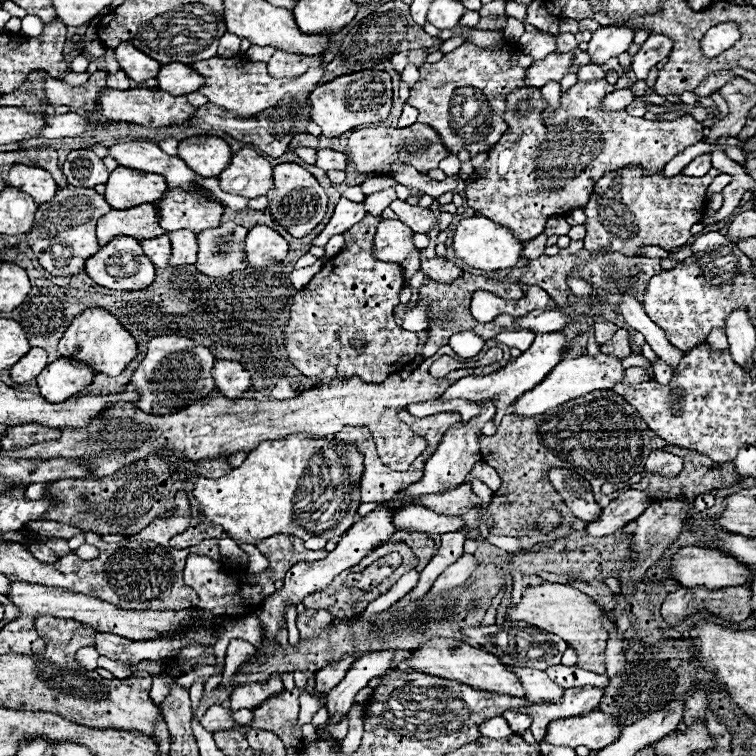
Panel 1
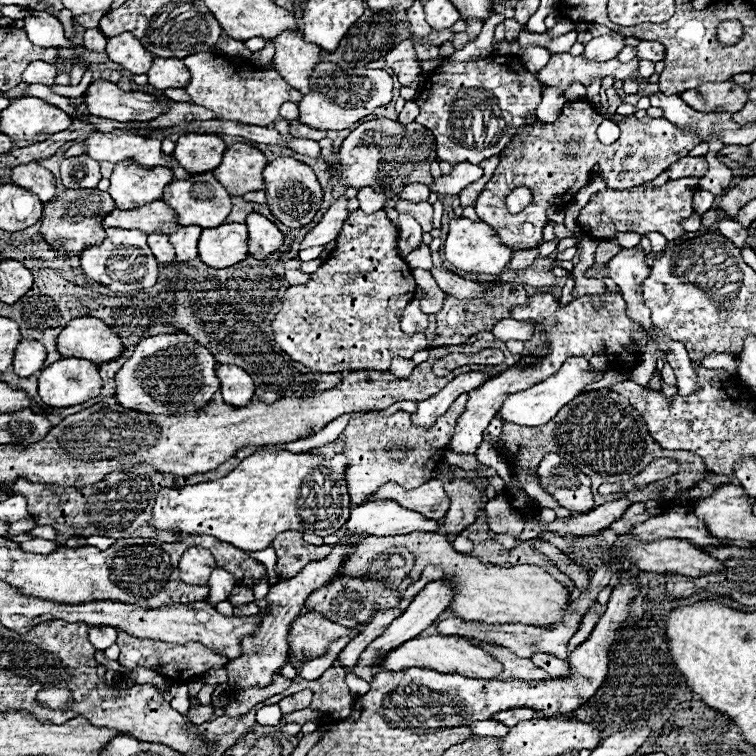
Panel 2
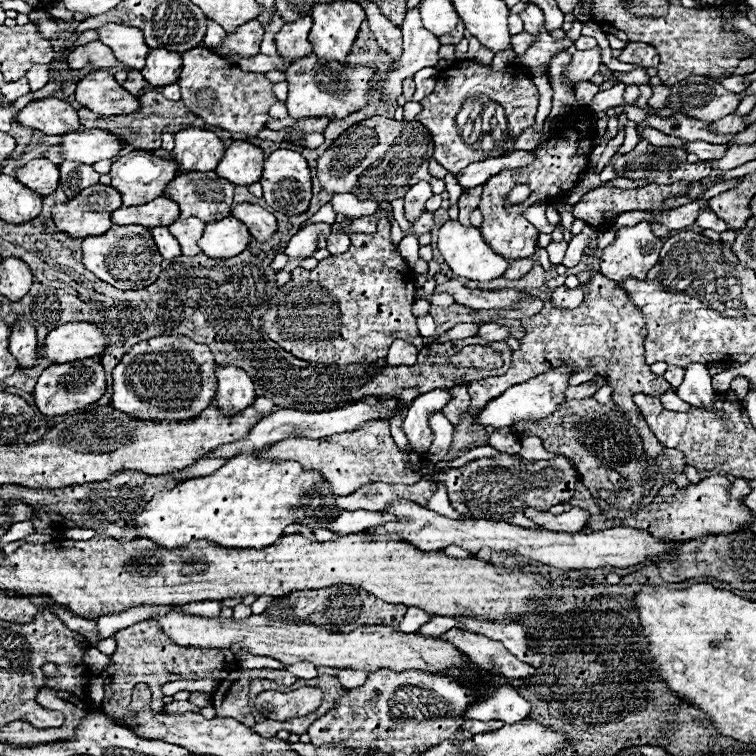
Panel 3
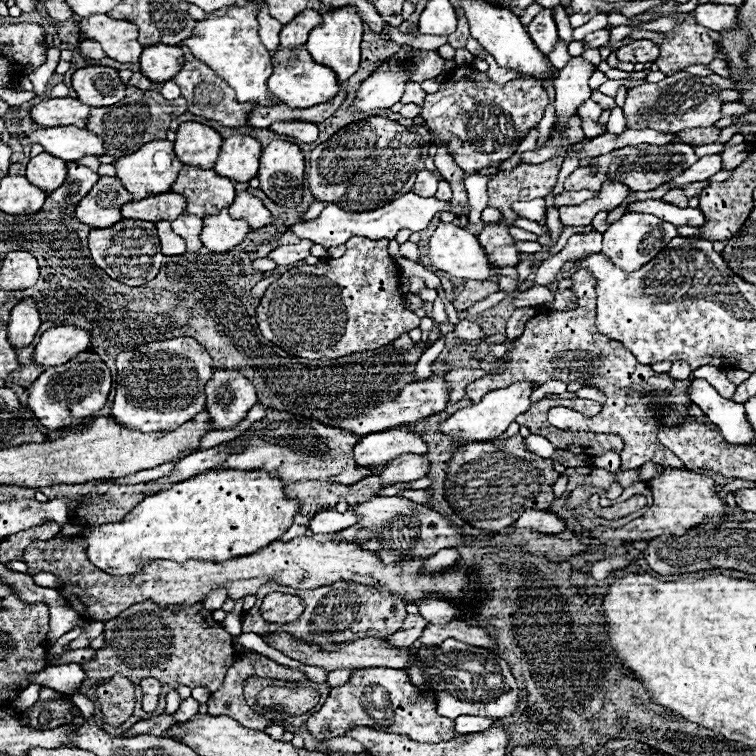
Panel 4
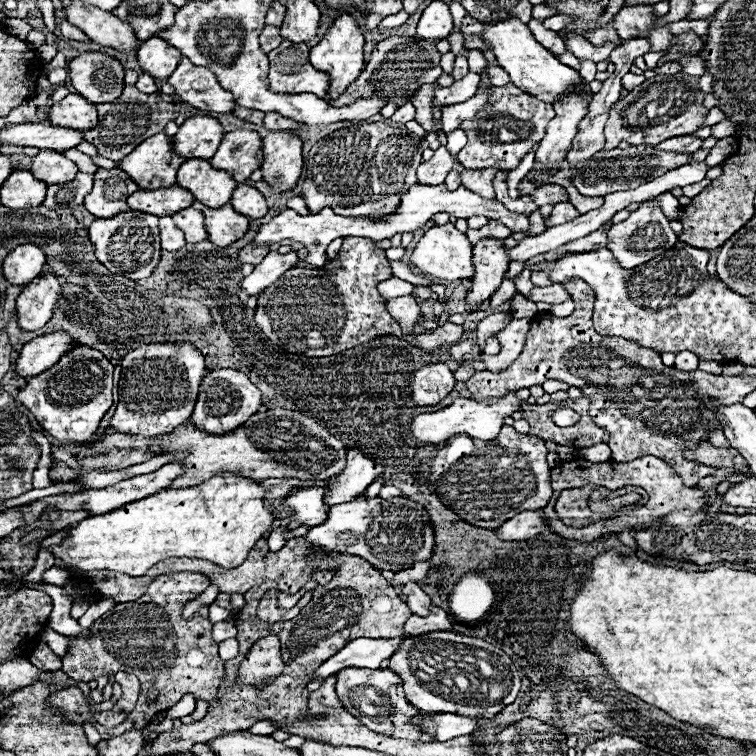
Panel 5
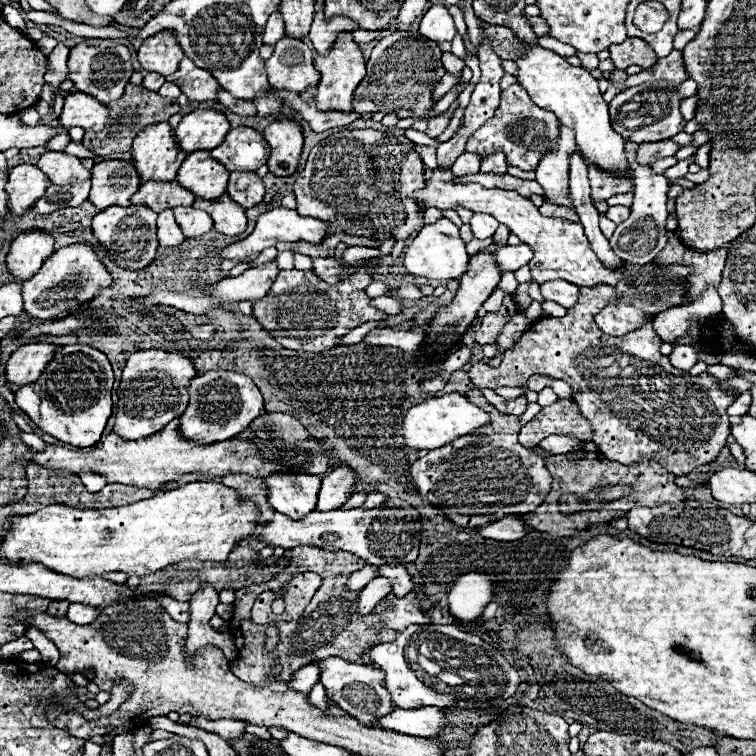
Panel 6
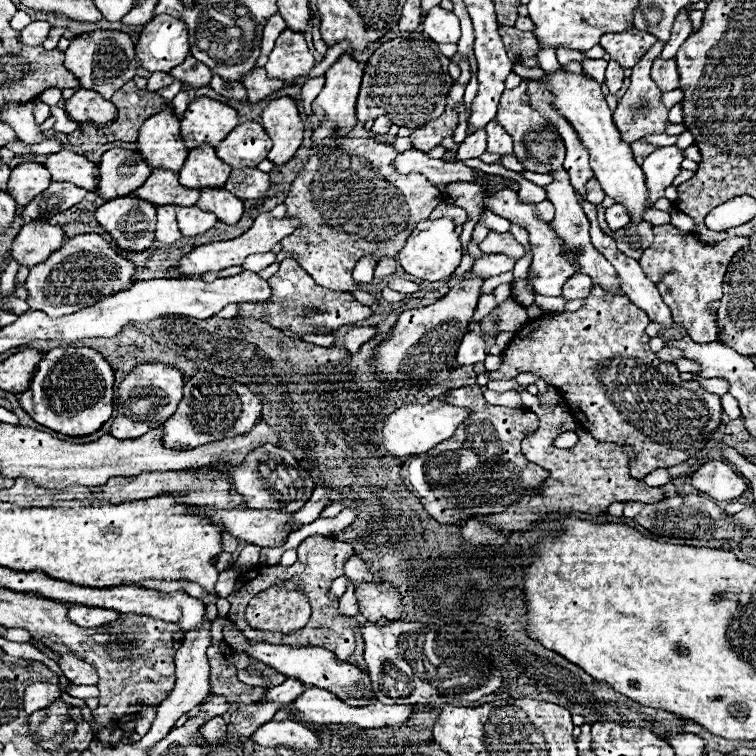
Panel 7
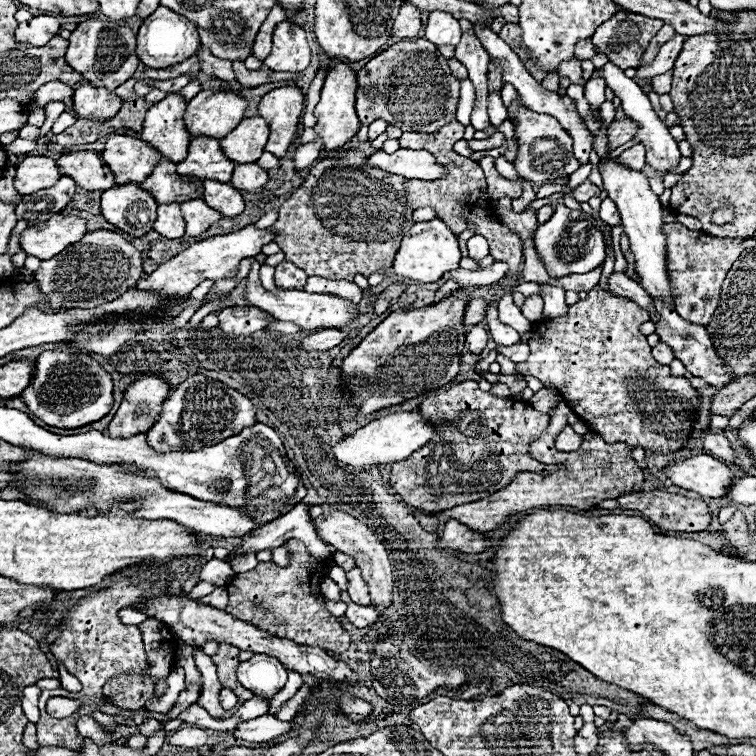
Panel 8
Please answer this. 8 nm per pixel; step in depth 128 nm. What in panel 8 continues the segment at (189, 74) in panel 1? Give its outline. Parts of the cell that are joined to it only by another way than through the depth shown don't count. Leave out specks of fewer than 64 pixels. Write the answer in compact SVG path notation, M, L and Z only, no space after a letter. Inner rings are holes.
M158 6L154 14L144 18L144 24L140 26L138 36L136 36L136 54L138 54L140 62L146 64L148 68L174 66L174 64L184 62L190 56L194 56L198 52L198 48L200 48L200 42L198 42L196 26L186 16L174 14L172 10L166 10L164 6Z

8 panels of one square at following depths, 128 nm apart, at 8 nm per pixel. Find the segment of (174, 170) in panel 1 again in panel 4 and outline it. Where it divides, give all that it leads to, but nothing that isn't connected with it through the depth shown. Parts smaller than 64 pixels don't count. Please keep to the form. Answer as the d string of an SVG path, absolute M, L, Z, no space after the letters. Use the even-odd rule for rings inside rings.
M56 126L56 128L38 128L28 132L32 142L42 144L46 152L54 154L64 162L76 162L82 156L104 156L104 142L86 128L76 126Z

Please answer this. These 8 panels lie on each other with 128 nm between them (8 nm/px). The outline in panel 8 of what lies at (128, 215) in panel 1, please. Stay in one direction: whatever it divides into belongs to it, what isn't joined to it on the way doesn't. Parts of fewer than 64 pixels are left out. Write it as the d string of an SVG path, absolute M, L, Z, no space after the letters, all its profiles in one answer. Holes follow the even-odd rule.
M162 158L154 172L146 178L146 182L140 184L142 190L148 190L154 194L154 200L158 204L166 202L186 202L194 198L202 198L204 186L196 178L184 178L176 172L176 164L170 162L168 158Z

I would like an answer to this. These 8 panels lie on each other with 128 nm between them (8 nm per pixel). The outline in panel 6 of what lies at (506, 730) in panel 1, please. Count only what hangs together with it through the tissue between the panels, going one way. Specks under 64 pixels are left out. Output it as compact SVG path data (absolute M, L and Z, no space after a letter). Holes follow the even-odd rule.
M436 706L408 708L408 710L396 708L388 716L382 716L378 726L392 730L392 732L396 730L396 732L410 734L410 736L430 738L430 736L438 736L446 726L450 726L450 720Z

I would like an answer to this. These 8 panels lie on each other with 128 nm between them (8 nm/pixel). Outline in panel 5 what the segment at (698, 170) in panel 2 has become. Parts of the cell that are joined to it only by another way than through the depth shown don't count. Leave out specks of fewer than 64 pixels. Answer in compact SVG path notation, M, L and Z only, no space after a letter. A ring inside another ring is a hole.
M650 144L630 146L626 150L620 150L620 148L600 150L592 158L578 164L576 176L572 178L572 184L576 186L576 190L582 196L592 196L592 198L594 196L608 196L608 194L614 194L614 192L638 188L638 186L650 182L650 178L658 178L666 170L674 170L674 166L684 166L690 160L692 160L690 154L664 152L664 150L656 150Z

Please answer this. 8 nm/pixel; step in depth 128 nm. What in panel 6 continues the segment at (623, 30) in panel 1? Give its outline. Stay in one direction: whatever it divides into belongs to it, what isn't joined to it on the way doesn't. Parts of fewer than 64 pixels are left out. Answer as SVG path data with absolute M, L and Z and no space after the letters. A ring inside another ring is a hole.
M560 124L556 148L548 150L536 168L536 180L544 188L546 192L544 196L552 198L554 204L568 208L572 208L572 202L568 198L568 166L570 166L570 154L574 152L576 152L574 130Z

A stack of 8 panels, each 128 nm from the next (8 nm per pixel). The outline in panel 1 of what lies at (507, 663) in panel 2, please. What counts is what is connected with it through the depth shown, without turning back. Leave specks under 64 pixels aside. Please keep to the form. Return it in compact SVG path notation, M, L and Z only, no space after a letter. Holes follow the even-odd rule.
M510 666L510 670L514 670L514 674L518 674L518 678L522 680L524 690L526 690L526 698L530 702L534 702L534 704L544 704L544 702L558 704L558 702L562 702L564 688L556 686L544 670L518 668L518 666Z

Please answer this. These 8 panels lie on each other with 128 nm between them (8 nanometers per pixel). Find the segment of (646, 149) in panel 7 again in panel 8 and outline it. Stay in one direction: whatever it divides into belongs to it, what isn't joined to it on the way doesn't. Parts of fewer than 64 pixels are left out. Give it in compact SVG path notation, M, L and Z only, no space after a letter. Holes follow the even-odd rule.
M636 144L636 146L632 146L632 148L628 148L628 150L624 150L620 156L618 156L618 162L620 164L626 164L626 166L630 166L630 168L634 168L634 170L642 170L644 168L644 146L642 144Z

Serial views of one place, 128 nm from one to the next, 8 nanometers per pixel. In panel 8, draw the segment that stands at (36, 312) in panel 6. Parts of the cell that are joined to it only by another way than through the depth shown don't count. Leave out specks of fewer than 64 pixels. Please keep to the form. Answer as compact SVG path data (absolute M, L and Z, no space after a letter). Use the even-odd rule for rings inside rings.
M96 230L84 234L76 244L70 244L62 254L42 260L34 272L38 290L46 294L54 310L66 308L94 308L102 302L112 302L144 276L140 252L120 234L110 230Z

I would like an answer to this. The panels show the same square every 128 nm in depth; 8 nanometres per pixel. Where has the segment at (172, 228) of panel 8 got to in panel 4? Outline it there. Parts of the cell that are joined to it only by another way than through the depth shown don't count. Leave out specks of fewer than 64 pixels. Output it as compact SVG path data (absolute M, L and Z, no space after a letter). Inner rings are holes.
M160 220L156 224L156 228L158 228L158 236L160 236L160 244L162 244L162 254L164 256L178 256L178 254L186 252L186 246L184 246L182 238L178 238L178 234L174 234L170 230L170 222Z

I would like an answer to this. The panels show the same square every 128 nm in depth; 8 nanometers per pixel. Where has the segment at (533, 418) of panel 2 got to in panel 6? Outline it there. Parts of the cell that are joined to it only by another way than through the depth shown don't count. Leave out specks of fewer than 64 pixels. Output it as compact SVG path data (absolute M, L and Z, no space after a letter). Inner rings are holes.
M452 392L452 394L444 394L444 396L436 396L436 398L428 398L426 402L412 406L404 418L404 438L406 444L410 448L416 450L434 450L440 448L448 442L452 442L458 436L466 436L466 434L474 434L476 430L488 426L492 422L490 414L484 412L482 408L478 408L476 404L472 404L466 396Z

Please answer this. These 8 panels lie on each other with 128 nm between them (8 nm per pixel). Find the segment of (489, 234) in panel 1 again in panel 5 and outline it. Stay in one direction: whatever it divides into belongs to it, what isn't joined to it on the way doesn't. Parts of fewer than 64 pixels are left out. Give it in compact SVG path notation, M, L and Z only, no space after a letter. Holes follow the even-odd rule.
M442 224L442 226L432 226L416 244L412 258L412 266L416 266L424 274L432 274L442 280L464 280L474 276L474 266L472 266L472 244L468 242L466 234L460 232L454 224ZM524 268L516 278L514 278L514 284L516 284L516 290L520 292L520 294L530 294L530 290L534 288L534 284L530 282L530 270L528 268Z

